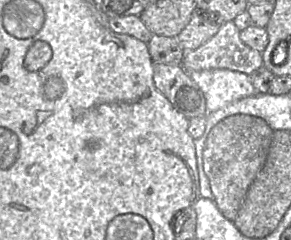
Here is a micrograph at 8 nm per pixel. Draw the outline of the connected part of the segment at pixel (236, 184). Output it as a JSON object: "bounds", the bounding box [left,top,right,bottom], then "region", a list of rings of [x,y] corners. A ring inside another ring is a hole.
{"bounds":[203,114,274,221],"region":[[[236,114],[214,123],[203,151],[203,169],[209,179],[213,201],[219,211],[234,221],[249,187],[261,171],[271,147],[274,131],[258,116]]]}

